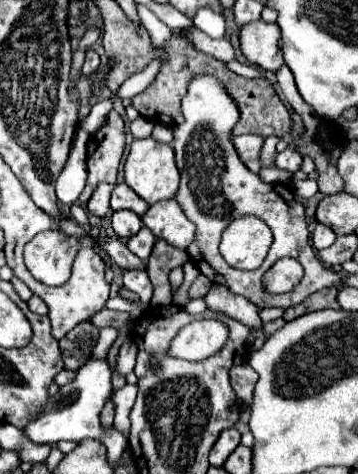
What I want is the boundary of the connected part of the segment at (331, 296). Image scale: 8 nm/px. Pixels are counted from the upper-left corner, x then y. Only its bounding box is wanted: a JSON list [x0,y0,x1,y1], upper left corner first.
[284,287,340,321]

